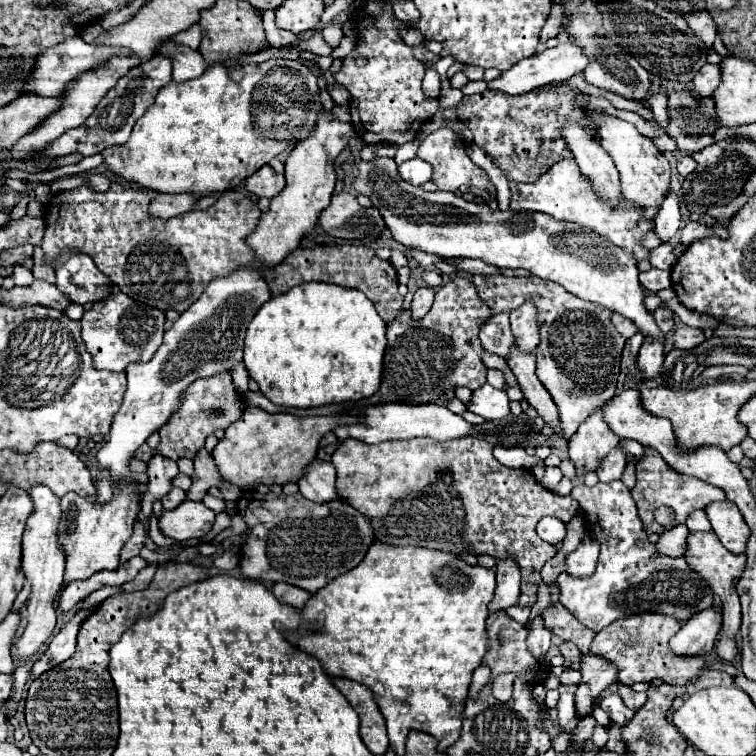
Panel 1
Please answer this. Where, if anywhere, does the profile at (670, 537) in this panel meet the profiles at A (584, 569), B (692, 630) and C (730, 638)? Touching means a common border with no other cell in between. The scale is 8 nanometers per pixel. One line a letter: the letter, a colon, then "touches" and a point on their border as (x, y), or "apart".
A: apart
B: apart
C: touches (686, 543)

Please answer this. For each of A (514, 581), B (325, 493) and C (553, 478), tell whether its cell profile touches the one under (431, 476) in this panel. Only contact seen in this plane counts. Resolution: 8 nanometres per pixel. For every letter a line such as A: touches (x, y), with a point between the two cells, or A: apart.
A: touches (519, 573)
B: touches (335, 479)
C: touches (545, 486)

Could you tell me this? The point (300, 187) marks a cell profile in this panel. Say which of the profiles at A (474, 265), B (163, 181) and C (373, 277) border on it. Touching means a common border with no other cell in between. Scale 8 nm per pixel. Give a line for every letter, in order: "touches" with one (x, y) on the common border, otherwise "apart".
A: apart
B: touches (310, 129)
C: touches (280, 261)

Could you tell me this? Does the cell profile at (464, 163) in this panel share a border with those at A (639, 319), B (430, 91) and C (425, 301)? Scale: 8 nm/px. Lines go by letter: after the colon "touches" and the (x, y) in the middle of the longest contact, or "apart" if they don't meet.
A: touches (449, 191)
B: apart
C: apart

